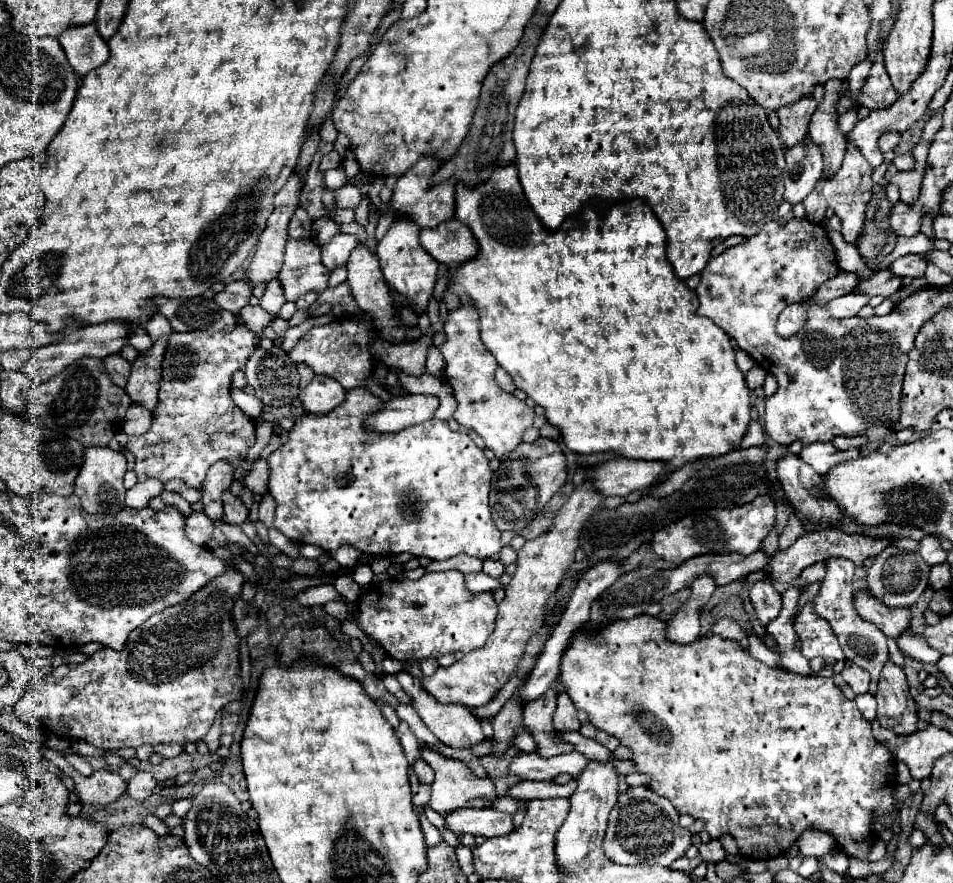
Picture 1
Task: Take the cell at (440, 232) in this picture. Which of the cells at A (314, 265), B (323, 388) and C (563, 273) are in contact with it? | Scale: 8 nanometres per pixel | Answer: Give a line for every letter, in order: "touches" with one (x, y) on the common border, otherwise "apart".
A: apart
B: apart
C: touches (473, 236)

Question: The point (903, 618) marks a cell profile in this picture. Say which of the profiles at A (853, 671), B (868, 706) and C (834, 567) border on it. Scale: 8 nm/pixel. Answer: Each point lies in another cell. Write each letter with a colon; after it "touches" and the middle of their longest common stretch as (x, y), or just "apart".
A: apart
B: apart
C: touches (867, 620)

